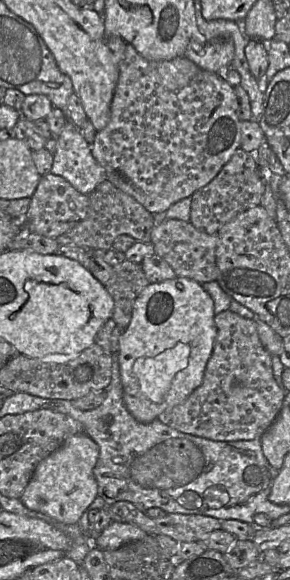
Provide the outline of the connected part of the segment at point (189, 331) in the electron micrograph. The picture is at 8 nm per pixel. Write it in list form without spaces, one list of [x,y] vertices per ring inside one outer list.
[[[186,277],[150,283],[137,296],[131,321],[119,338],[118,362],[123,402],[138,422],[146,424],[156,420],[161,413],[184,402],[201,385],[217,335],[214,316],[210,295],[202,284]]]

